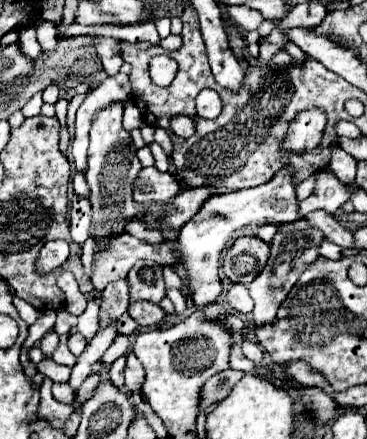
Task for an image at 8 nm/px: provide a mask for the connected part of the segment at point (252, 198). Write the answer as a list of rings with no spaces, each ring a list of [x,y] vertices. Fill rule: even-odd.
[[[282,166],[274,174],[274,178],[266,184],[260,184],[256,188],[226,192],[226,194],[212,194],[196,212],[196,216],[182,226],[182,230],[174,240],[174,250],[178,254],[178,264],[186,270],[186,278],[188,278],[186,284],[196,304],[216,302],[222,296],[218,266],[224,256],[230,234],[234,234],[236,230],[248,224],[258,224],[258,222],[282,224],[301,219],[294,189],[294,174],[296,170],[292,166]]]

